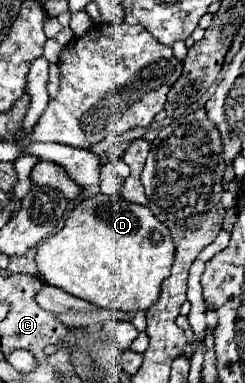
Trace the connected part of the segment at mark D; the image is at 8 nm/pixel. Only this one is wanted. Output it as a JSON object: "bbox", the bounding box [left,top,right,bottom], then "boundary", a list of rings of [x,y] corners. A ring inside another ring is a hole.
{"bbox":[36,193,174,311],"boundary":[[[98,193],[80,201],[70,213],[64,227],[48,237],[36,251],[36,267],[40,279],[46,285],[54,285],[72,293],[74,297],[92,301],[98,307],[118,309],[118,311],[146,311],[160,293],[160,283],[170,275],[170,265],[174,261],[174,243],[166,225],[150,213],[148,207],[128,203],[122,197],[110,197]]]}

